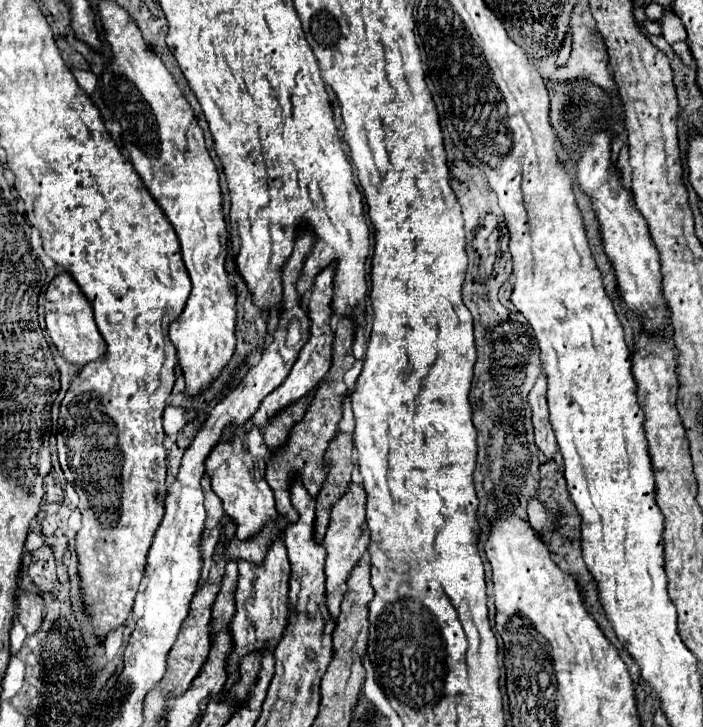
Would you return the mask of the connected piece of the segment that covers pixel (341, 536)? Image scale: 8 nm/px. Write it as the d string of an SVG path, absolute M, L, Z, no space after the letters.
M350 484L350 490L332 508L330 524L328 524L324 542L322 542L328 552L328 556L326 556L326 592L328 592L328 610L334 620L340 614L340 602L348 590L346 580L348 580L352 568L364 556L368 540L370 540L370 530L366 524L366 492L358 484Z

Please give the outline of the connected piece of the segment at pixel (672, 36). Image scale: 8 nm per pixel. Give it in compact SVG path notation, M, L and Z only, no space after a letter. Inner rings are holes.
M666 10L666 12L662 14L662 18L658 20L658 24L662 26L662 36L666 38L668 44L686 40L686 28L684 28L684 24L680 22L680 18L678 18L674 12Z

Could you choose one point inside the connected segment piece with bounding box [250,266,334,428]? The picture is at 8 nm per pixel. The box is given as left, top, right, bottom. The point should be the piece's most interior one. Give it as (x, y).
(314, 360)

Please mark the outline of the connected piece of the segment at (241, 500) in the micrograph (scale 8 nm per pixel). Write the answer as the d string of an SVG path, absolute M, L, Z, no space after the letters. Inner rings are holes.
M228 428L224 440L212 450L206 460L206 474L210 478L212 490L222 500L222 506L236 522L236 536L248 540L260 532L270 520L276 520L274 494L266 482L266 460L270 452L264 448L264 438L258 428Z

